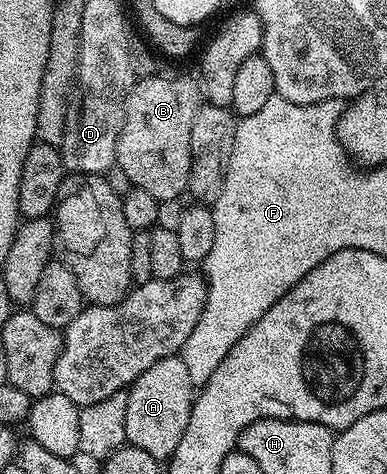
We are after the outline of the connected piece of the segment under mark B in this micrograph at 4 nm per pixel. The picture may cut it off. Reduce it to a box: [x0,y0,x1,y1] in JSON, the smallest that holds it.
[116,76,203,202]

